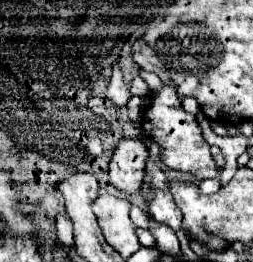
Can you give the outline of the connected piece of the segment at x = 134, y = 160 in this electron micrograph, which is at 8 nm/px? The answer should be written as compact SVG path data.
M123 138L109 162L109 182L125 192L137 192L145 178L147 148L139 138Z

